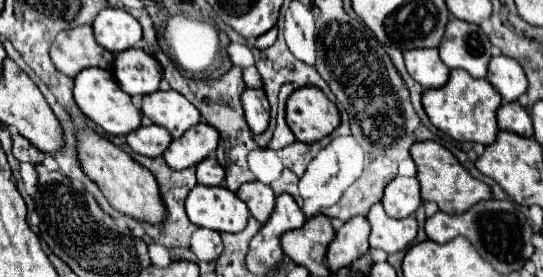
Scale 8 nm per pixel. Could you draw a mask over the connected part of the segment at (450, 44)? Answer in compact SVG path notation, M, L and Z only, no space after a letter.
M450 19L438 51L450 69L466 69L472 77L486 77L492 55L490 39L480 25Z

